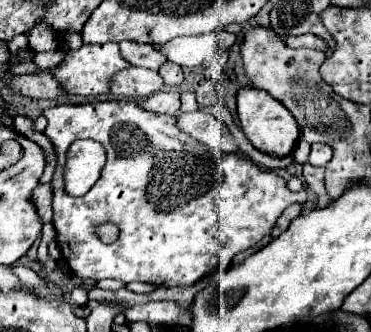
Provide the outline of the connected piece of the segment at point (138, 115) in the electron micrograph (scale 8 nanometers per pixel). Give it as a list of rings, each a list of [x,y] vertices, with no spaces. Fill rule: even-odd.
[[[95,102],[95,104],[63,104],[63,106],[55,106],[55,108],[49,108],[43,112],[47,116],[47,128],[45,128],[45,134],[51,138],[51,142],[55,144],[55,150],[57,150],[57,170],[55,170],[55,176],[53,176],[53,226],[55,226],[55,232],[57,232],[57,244],[59,244],[59,250],[63,254],[63,258],[67,260],[67,266],[71,268],[71,272],[83,280],[103,280],[103,278],[115,278],[115,280],[121,280],[121,282],[149,282],[149,284],[155,284],[155,286],[191,286],[195,284],[197,280],[201,280],[205,274],[213,272],[215,268],[221,268],[221,270],[227,270],[231,258],[247,248],[251,248],[253,244],[257,244],[263,236],[267,236],[271,232],[271,228],[275,226],[277,218],[281,216],[281,212],[291,206],[293,202],[299,202],[303,204],[307,200],[307,194],[305,190],[301,192],[289,192],[285,188],[285,180],[269,170],[263,170],[259,168],[257,164],[253,164],[251,160],[245,160],[243,156],[239,154],[225,154],[225,152],[211,152],[211,148],[203,146],[201,142],[193,140],[191,136],[183,134],[179,128],[175,128],[175,116],[167,116],[167,114],[155,114],[155,112],[149,112],[149,110],[143,110],[139,104],[135,102]],[[77,138],[93,138],[97,142],[103,144],[105,152],[107,152],[107,164],[103,168],[103,174],[99,178],[99,182],[87,192],[87,196],[81,196],[81,198],[73,198],[65,192],[65,186],[63,186],[63,162],[65,162],[65,154],[69,150],[69,144],[75,142]],[[105,222],[111,222],[119,228],[119,238],[113,246],[105,246],[95,230],[105,224]]]

